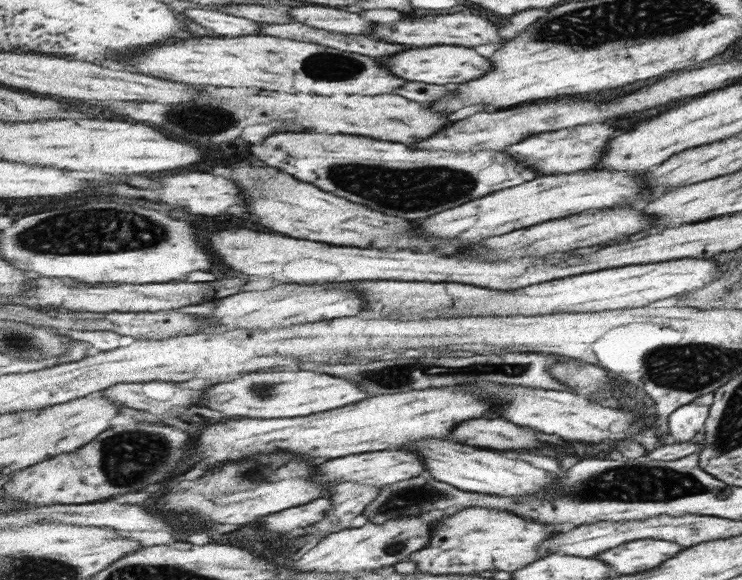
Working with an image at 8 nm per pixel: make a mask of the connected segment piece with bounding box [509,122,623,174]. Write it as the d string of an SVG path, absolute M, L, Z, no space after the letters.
M587 124L571 130L559 130L559 132L549 132L549 134L539 134L535 138L527 138L527 142L521 142L519 146L511 146L511 154L519 154L527 166L535 166L543 174L571 174L579 170L589 170L593 168L603 154L609 150L609 138L613 140L615 136L623 134L619 126L605 124Z

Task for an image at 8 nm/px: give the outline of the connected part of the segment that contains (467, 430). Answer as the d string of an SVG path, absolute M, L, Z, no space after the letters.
M479 418L475 422L465 422L459 426L453 436L469 446L487 446L497 450L531 450L541 446L539 436L531 428L517 426L509 420Z

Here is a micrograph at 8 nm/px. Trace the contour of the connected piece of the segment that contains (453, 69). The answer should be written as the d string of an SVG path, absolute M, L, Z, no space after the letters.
M433 46L433 48L413 48L407 50L399 56L387 58L387 62L391 62L391 70L395 70L401 78L407 80L417 80L417 82L427 82L427 84L463 84L463 82L471 82L477 80L479 76L485 76L487 72L493 70L493 64L481 56L479 52L475 52L473 48L465 48L465 46Z

